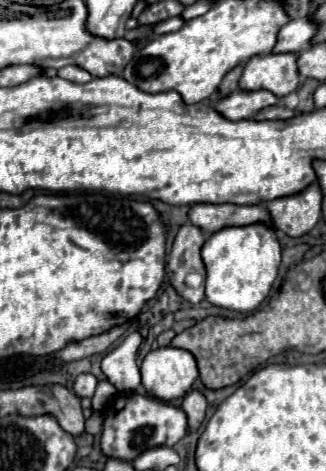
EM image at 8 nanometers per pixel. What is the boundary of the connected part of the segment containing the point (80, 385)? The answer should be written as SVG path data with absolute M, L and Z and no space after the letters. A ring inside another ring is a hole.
M90 373L78 375L78 379L74 383L74 393L78 397L92 397L96 391L96 385L98 385L98 379L94 375L90 375Z

